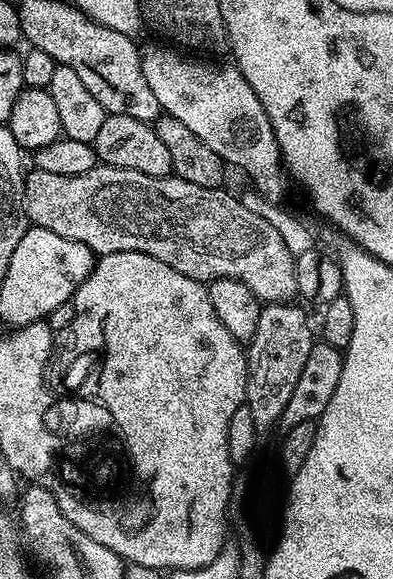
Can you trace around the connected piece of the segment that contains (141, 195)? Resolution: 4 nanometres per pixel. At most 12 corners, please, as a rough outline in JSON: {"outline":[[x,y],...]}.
{"outline":[[33,168],[32,225],[143,252],[262,304],[297,298],[283,236],[225,188]]}

